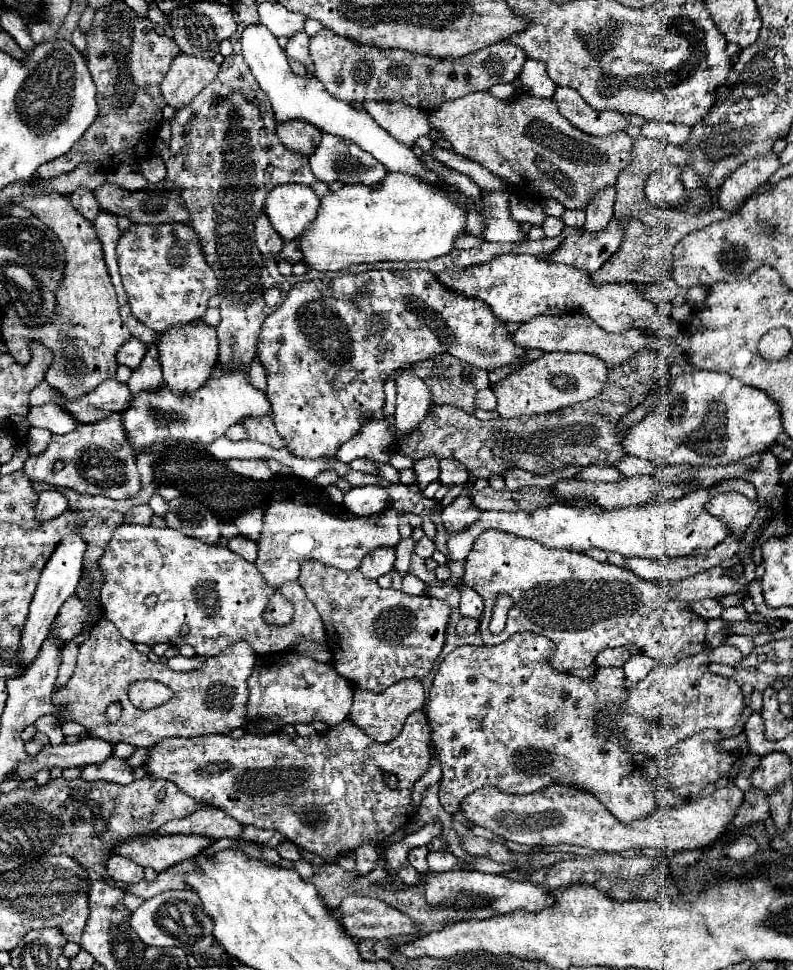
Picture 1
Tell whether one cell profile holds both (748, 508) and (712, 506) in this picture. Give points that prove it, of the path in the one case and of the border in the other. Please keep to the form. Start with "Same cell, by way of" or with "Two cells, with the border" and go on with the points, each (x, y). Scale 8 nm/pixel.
Same cell, by way of (730, 505)

